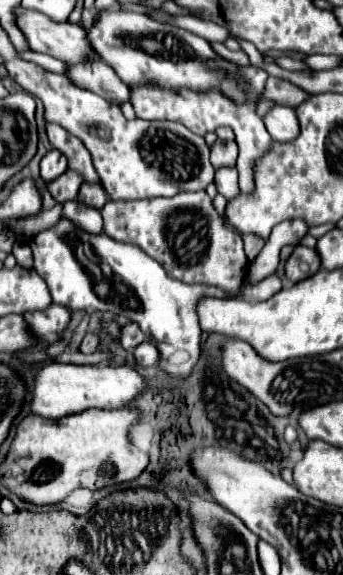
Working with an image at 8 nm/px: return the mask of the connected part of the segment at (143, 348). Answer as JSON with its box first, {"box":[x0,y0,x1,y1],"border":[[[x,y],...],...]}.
{"box":[133,341,159,367],"border":[[[143,341],[143,343],[135,349],[133,355],[135,355],[137,363],[143,365],[143,367],[155,365],[155,363],[159,361],[159,351],[157,351],[157,347],[153,347],[153,343],[149,343],[149,341]]]}

